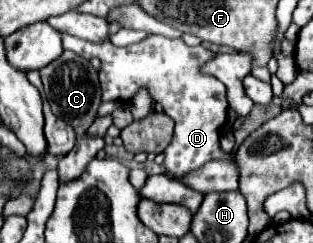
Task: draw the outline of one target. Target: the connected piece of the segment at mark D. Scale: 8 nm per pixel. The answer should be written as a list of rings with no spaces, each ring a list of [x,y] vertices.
[[[63,34],[63,48],[79,56],[97,56],[101,60],[99,82],[103,102],[117,100],[127,104],[141,88],[149,88],[149,96],[153,96],[163,112],[175,122],[175,136],[165,150],[163,162],[167,172],[183,176],[201,168],[209,160],[229,160],[229,154],[219,148],[219,134],[227,122],[227,88],[215,76],[201,72],[203,64],[215,56],[211,50],[203,46],[189,48],[181,38],[171,40],[165,36],[147,36],[137,44],[117,48],[107,40],[93,44],[69,34]]]

